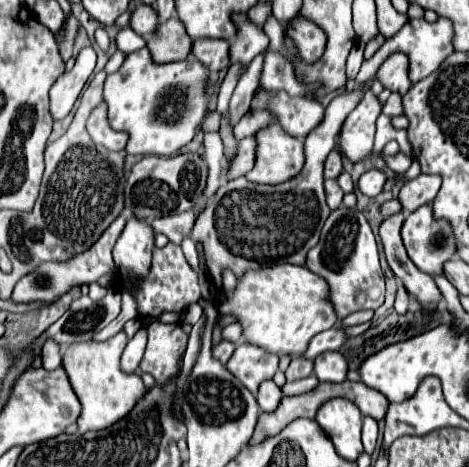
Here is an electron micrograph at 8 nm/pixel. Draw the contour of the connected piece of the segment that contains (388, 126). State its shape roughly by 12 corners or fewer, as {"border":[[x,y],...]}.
{"border":[[385,114],[377,120],[375,156],[389,140],[397,140],[401,152],[409,152],[407,130],[393,128],[391,118]]}

